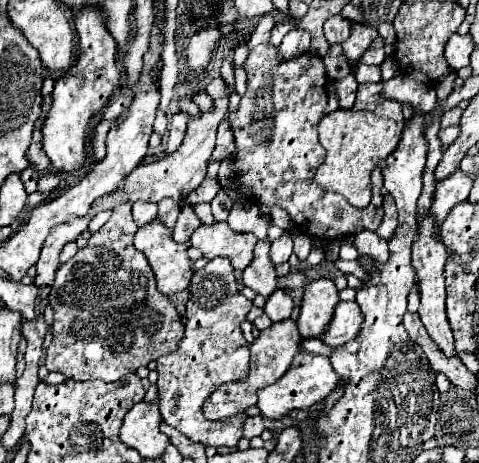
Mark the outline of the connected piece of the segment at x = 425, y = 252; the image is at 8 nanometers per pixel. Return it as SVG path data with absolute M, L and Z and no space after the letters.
M425 214L423 220L419 222L419 236L413 244L413 268L417 272L419 294L421 294L419 316L421 316L423 326L427 328L429 336L445 352L445 356L455 356L457 352L453 346L453 334L451 334L451 326L447 322L447 312L445 312L445 276L443 276L445 260L447 260L447 252L441 242L441 236L433 234L433 220L429 218L429 214Z

